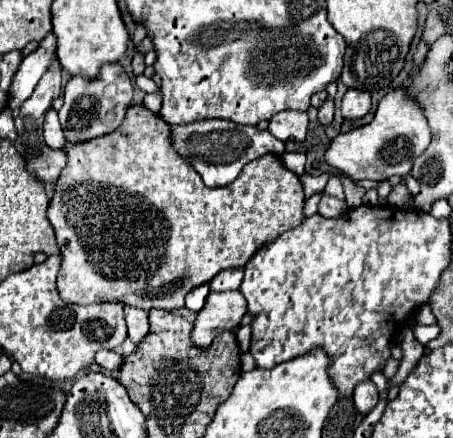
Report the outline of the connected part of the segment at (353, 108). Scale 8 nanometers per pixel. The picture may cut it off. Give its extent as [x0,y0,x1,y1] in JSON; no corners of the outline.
[341,89,371,119]

